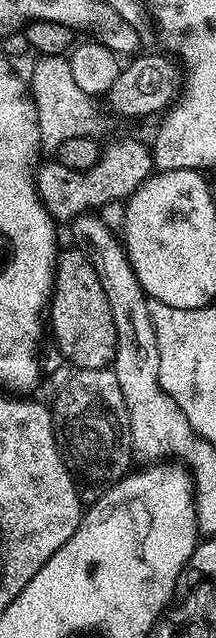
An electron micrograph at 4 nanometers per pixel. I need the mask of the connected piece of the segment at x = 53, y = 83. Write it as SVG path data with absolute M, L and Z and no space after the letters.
M49 54L35 60L37 62L32 70L32 82L30 78L30 93L38 112L41 147L45 151L55 152L58 144L63 144L74 136L86 136L91 139L100 130L99 122L93 117L94 98L93 95L82 92L82 88L78 88L74 76L70 73L67 57Z

